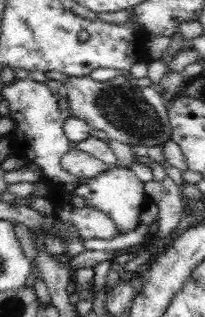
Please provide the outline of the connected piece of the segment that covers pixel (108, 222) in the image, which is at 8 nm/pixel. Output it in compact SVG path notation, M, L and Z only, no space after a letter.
M87 206L81 211L77 219L76 228L84 240L113 240L121 236L115 221L97 207Z

